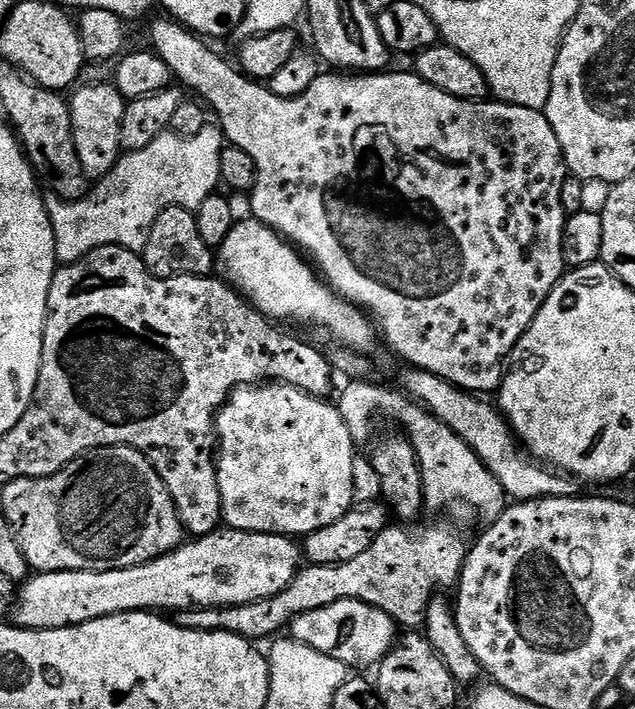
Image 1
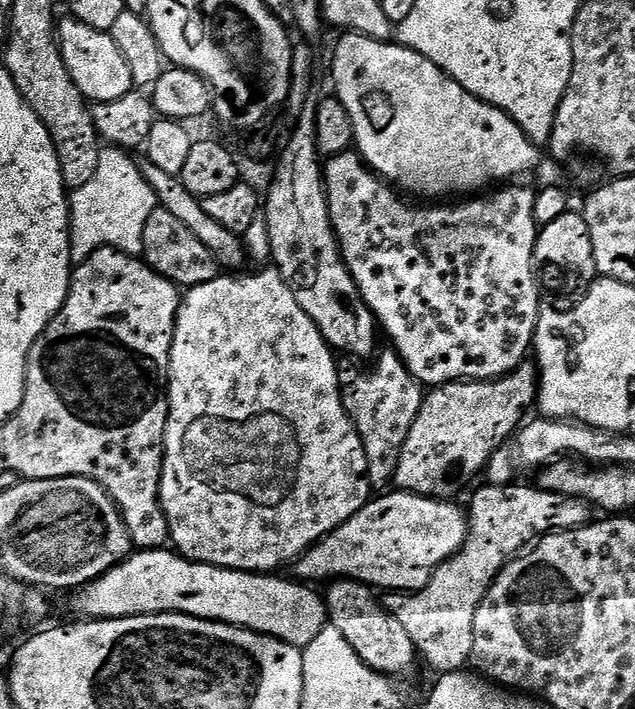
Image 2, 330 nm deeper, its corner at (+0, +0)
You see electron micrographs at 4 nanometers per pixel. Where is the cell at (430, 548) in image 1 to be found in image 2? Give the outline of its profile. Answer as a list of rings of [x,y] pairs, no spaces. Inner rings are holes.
[[[513,482],[510,484],[485,483],[472,496],[472,509],[467,509],[468,537],[466,542],[450,559],[442,562],[438,570],[417,592],[392,592],[383,597],[382,603],[388,612],[402,622],[406,634],[414,642],[419,659],[424,660],[436,671],[436,674],[458,672],[469,667],[474,650],[474,614],[478,614],[478,606],[482,606],[482,598],[490,590],[490,586],[498,578],[498,574],[510,561],[515,560],[533,542],[541,536],[549,536],[551,532],[572,532],[593,519],[594,509],[591,504],[578,498],[570,498],[566,494],[546,492],[539,486],[531,488],[528,484]]]

